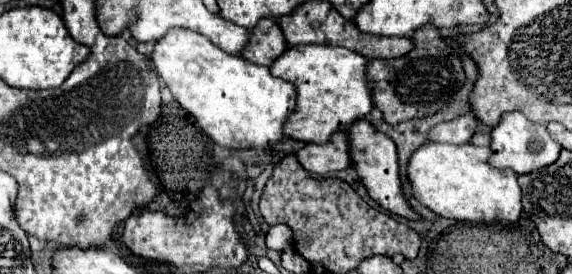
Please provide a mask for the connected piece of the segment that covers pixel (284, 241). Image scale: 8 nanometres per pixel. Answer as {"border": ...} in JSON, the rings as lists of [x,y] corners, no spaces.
{"border":[[[272,226],[266,234],[266,248],[288,250],[292,246],[292,234],[288,226]]]}

